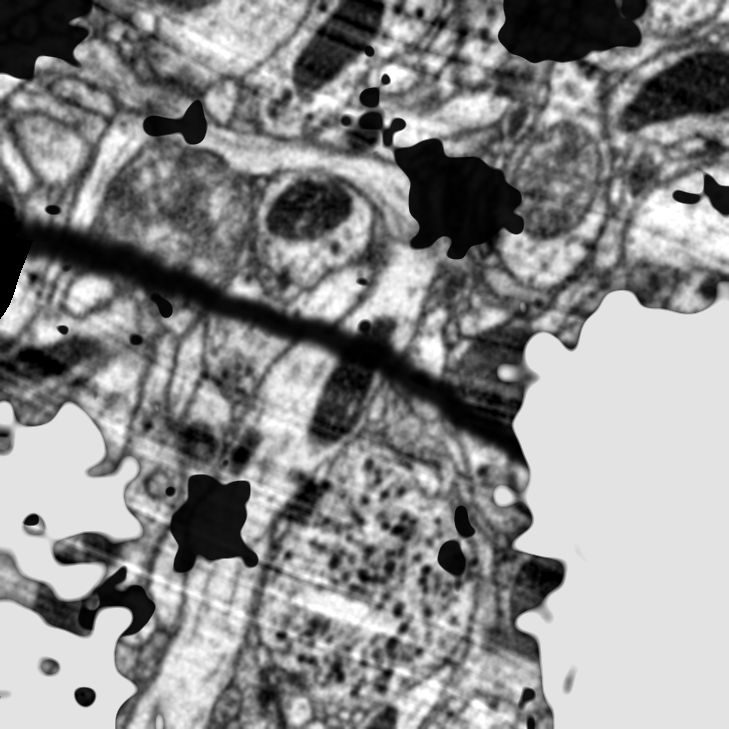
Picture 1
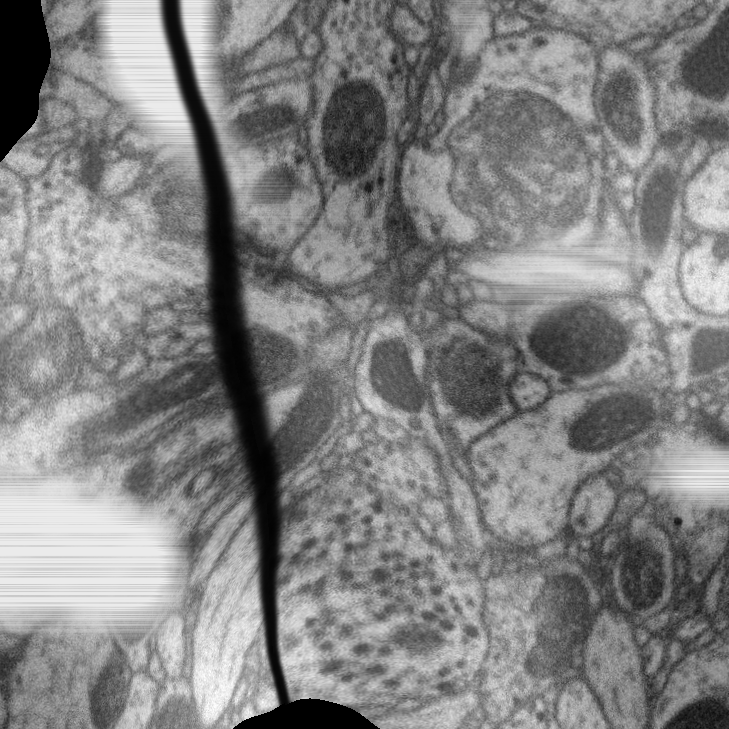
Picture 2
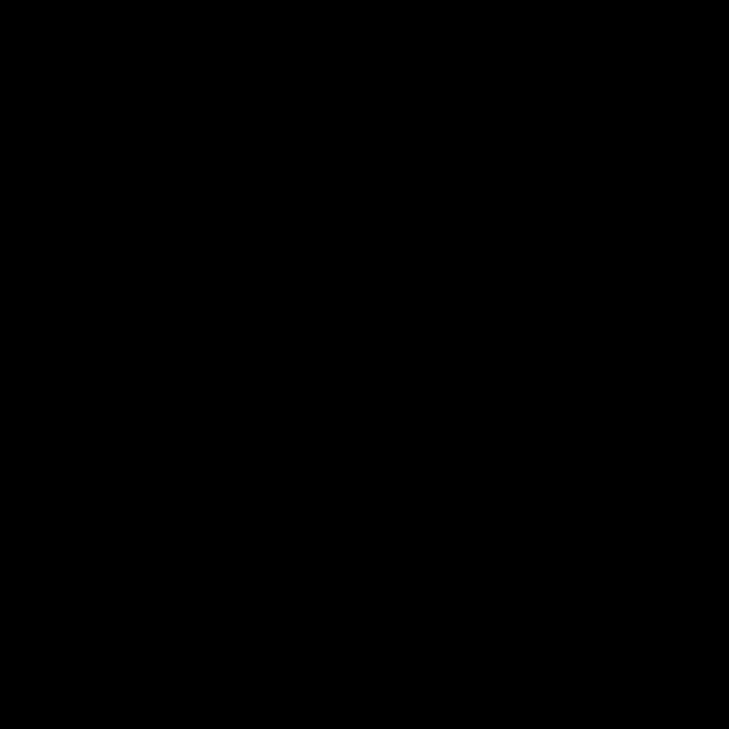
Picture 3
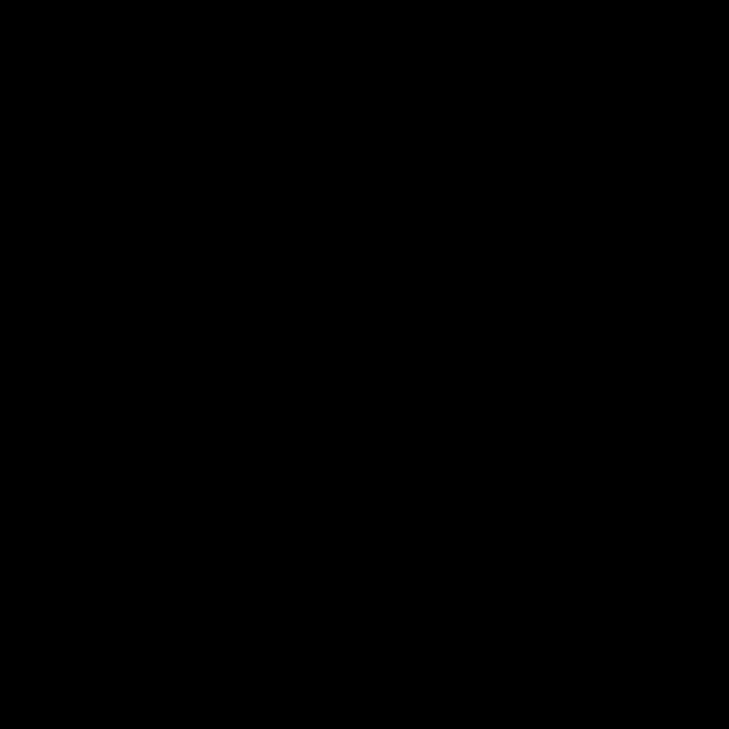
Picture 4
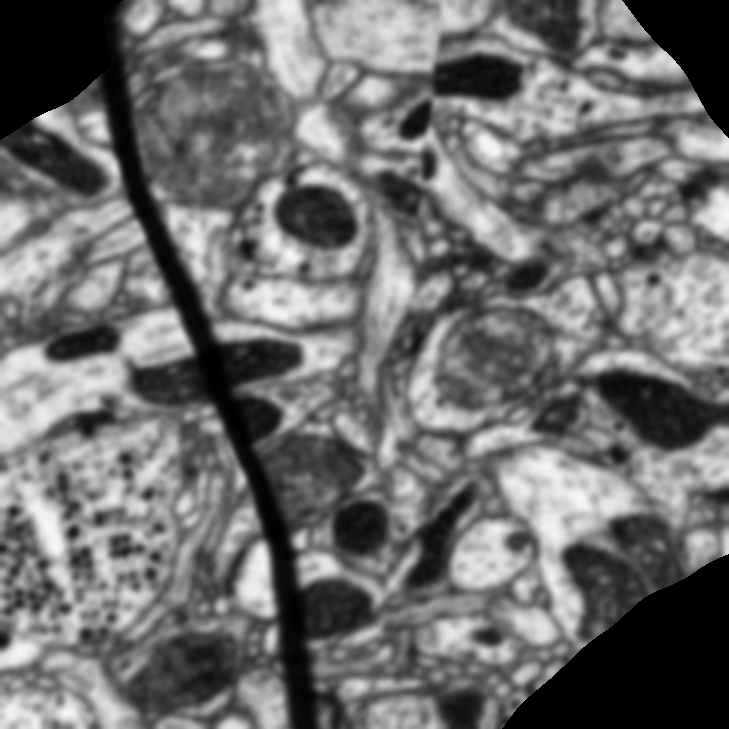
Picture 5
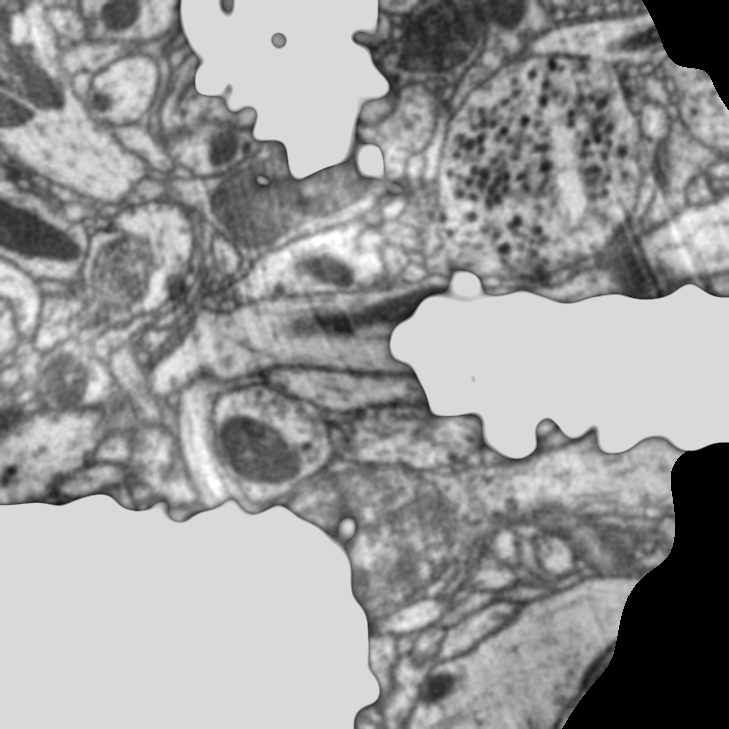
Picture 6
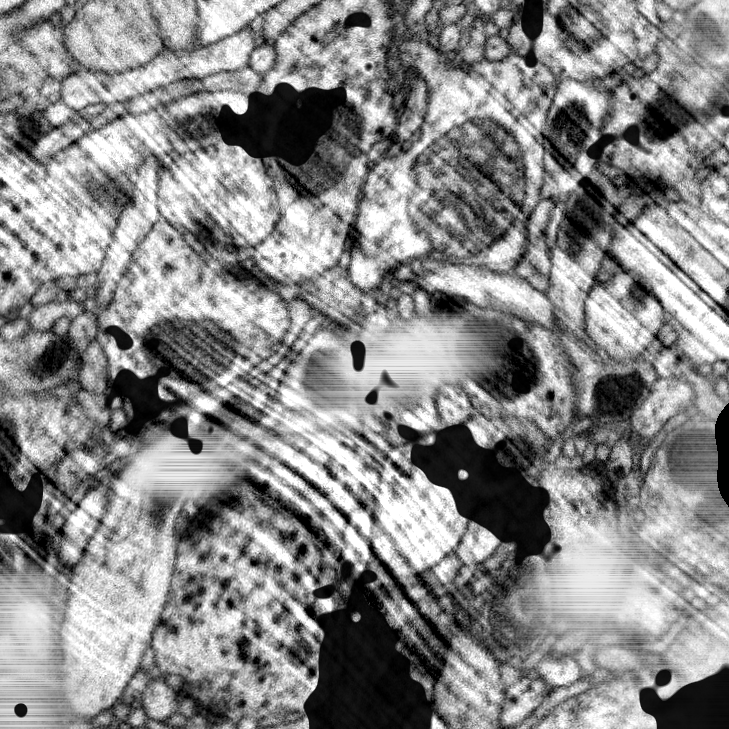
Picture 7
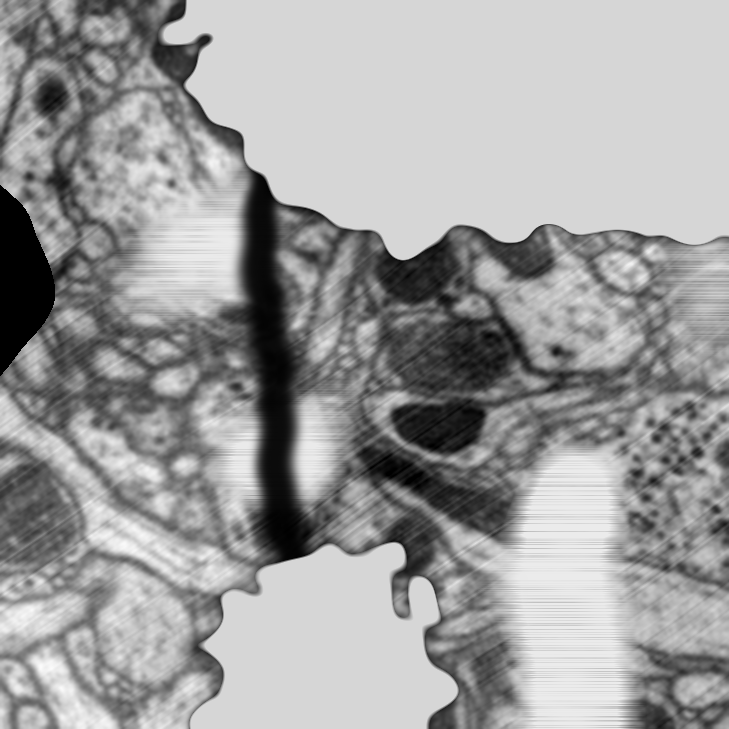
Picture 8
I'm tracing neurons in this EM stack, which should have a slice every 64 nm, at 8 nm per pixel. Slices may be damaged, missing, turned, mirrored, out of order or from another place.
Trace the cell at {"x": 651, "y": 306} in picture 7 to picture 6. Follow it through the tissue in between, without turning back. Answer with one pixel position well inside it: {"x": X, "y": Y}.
{"x": 122, "y": 94}

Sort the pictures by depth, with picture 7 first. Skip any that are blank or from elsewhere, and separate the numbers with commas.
7, 2, 8, 5, 1, 6

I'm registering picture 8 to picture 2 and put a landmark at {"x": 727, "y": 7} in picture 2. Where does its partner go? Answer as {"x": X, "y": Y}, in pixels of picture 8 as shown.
{"x": 165, "y": 65}

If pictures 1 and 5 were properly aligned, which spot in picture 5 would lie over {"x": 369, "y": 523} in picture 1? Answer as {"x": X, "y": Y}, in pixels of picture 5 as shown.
{"x": 125, "y": 484}

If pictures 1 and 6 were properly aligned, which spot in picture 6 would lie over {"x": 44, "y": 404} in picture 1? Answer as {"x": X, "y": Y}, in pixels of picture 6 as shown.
{"x": 627, "y": 519}

